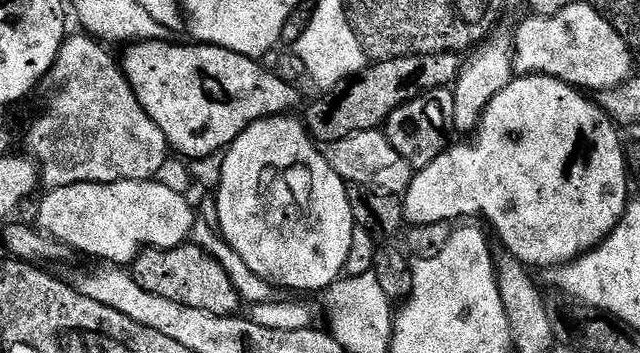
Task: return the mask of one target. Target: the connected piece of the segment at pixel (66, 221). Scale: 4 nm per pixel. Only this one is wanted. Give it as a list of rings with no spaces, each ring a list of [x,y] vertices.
[[[157,179],[150,181],[115,181],[114,183],[74,183],[70,187],[58,187],[57,189],[48,189],[45,197],[40,201],[40,222],[39,228],[47,233],[49,237],[60,242],[61,245],[69,250],[77,249],[80,253],[89,253],[92,257],[97,257],[97,262],[111,263],[116,267],[128,267],[135,261],[139,253],[145,249],[177,249],[179,245],[185,244],[193,236],[193,225],[198,220],[197,214],[188,206],[188,197],[185,194],[179,194],[176,191],[170,191],[164,187]]]

